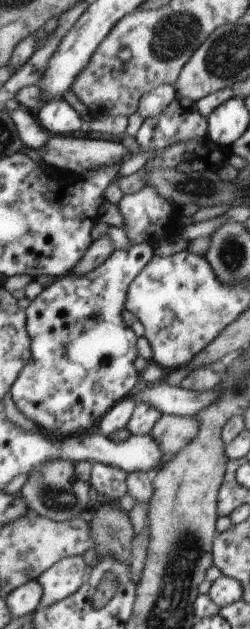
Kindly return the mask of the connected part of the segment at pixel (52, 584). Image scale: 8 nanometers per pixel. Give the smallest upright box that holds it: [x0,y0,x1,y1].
[37,555,90,607]

